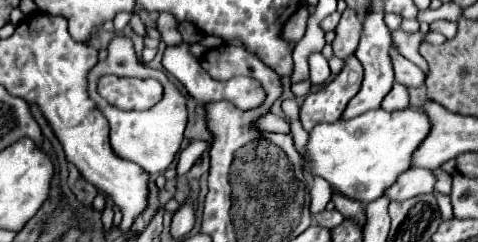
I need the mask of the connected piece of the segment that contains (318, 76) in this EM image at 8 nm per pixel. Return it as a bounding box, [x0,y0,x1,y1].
[309,52,329,84]

